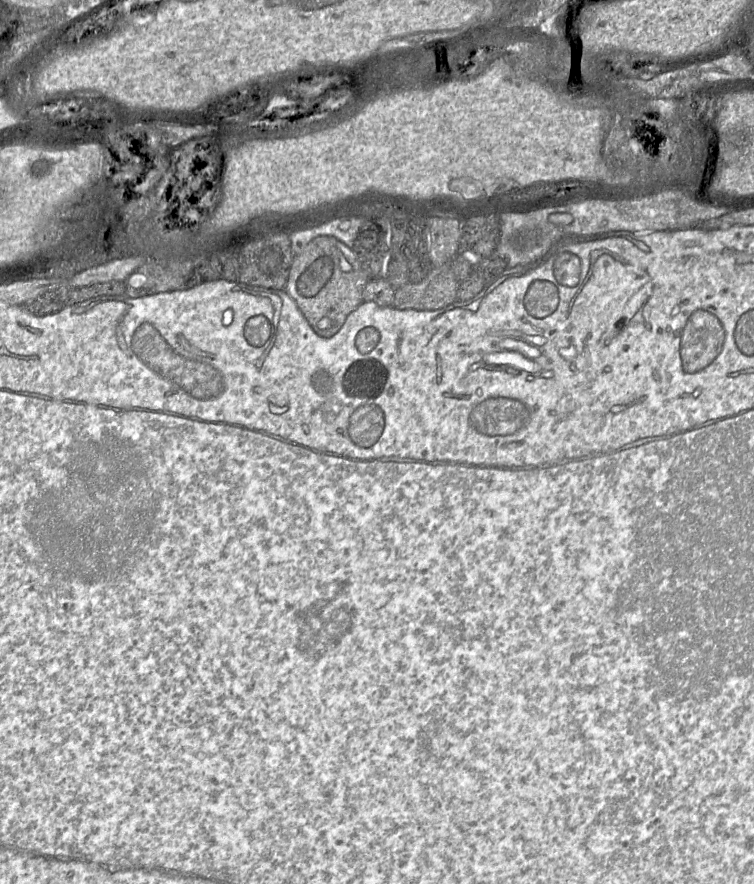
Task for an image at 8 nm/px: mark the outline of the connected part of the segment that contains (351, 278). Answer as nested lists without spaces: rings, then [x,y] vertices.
[[[318,236],[307,244],[303,252],[295,255],[285,291],[295,301],[314,332],[325,338],[336,335],[347,317],[363,303],[362,293],[369,279],[353,249],[332,236]]]

